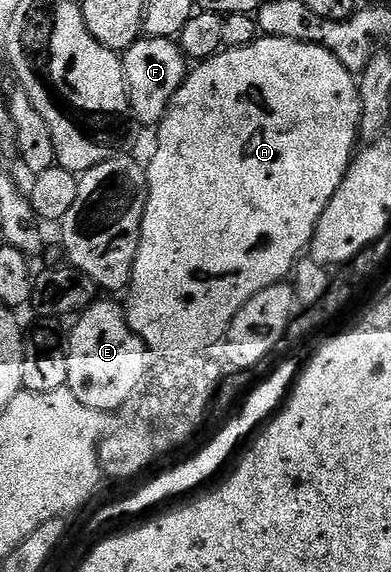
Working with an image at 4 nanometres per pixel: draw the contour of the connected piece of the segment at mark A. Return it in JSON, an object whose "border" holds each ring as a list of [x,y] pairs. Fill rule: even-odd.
{"border":[[[267,35],[259,37],[253,43],[244,45],[243,47],[232,47],[229,49],[219,50],[218,54],[208,60],[199,62],[198,67],[187,74],[186,80],[180,85],[180,89],[172,97],[170,107],[166,111],[166,115],[161,121],[158,131],[158,148],[154,151],[150,163],[146,167],[146,212],[142,218],[142,232],[138,238],[138,252],[136,253],[136,261],[134,262],[134,271],[130,274],[130,285],[128,294],[125,296],[124,310],[126,319],[130,323],[130,328],[136,332],[141,339],[144,340],[146,346],[151,352],[158,353],[163,351],[164,354],[170,355],[166,357],[181,357],[183,355],[193,355],[202,353],[207,350],[209,343],[214,343],[223,338],[226,332],[230,330],[230,322],[236,317],[236,313],[240,313],[240,309],[252,297],[256,297],[256,293],[260,293],[264,289],[268,289],[273,283],[283,282],[287,277],[286,274],[295,270],[296,264],[299,262],[298,254],[305,252],[310,245],[310,239],[314,235],[316,225],[320,221],[320,217],[324,213],[324,209],[328,209],[328,201],[332,201],[332,197],[336,193],[336,189],[340,189],[340,181],[344,181],[346,170],[349,169],[351,162],[356,154],[356,146],[360,136],[358,134],[358,126],[360,125],[360,117],[362,116],[362,106],[360,105],[360,93],[358,92],[358,80],[346,66],[340,61],[336,61],[336,57],[332,53],[328,53],[328,49],[324,49],[320,43],[301,43],[300,41],[292,41],[291,39],[281,39],[280,37],[272,37]]]}

